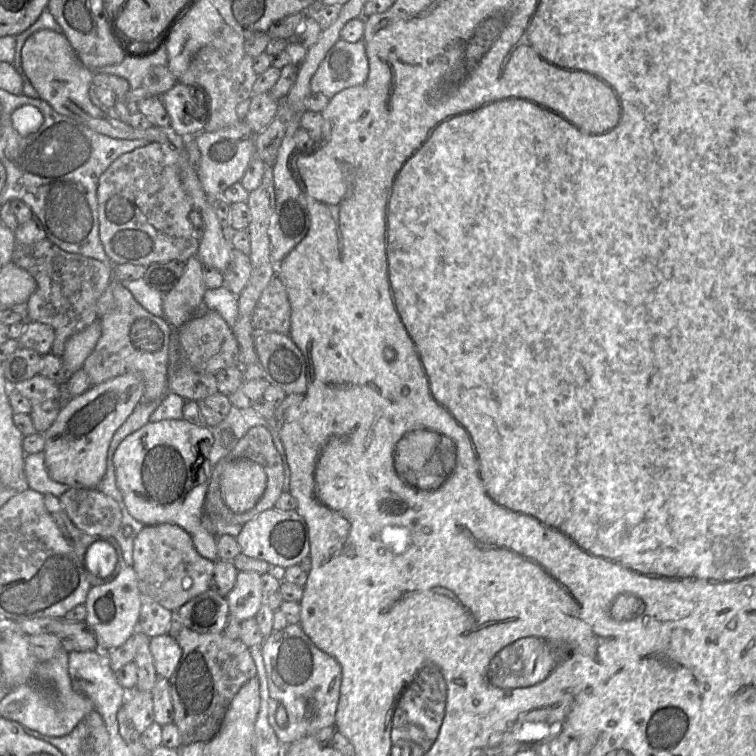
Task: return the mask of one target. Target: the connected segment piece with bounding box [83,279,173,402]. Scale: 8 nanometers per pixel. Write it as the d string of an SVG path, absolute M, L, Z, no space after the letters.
M112 279L112 291L115 309L100 318L101 336L83 364L92 386L124 374L140 375L144 382L144 393L141 402L160 401L168 390L169 344L173 330L165 317L157 317L144 309L132 293L119 281Z

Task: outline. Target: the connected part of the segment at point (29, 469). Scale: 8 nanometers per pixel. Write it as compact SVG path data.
M44 451L25 456L24 466L28 488L39 493L60 497L70 489L69 486L50 478L45 467Z

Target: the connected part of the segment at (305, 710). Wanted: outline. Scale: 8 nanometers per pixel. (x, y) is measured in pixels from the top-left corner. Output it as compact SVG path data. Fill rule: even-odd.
M299 623L288 624L280 631L272 631L261 645L261 652L267 675L269 696L276 700L275 711L278 711L280 704L285 707L288 715L286 727L282 727L279 723L281 728L273 728L283 747L287 747L302 737L315 735L321 729L335 727L335 716L342 683L342 668L339 662L319 649L306 635Z

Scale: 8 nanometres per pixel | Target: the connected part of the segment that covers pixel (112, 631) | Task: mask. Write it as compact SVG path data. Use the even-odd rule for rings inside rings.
M132 566L123 567L111 582L90 588L84 603L85 622L93 629L100 651L110 652L134 635L138 630L142 602L143 598Z

